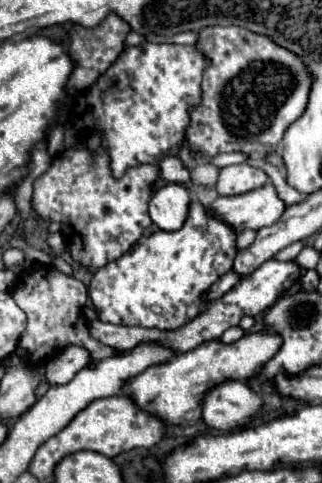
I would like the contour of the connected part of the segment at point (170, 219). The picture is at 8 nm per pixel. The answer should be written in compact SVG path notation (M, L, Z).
M167 182L157 188L149 202L149 216L159 230L179 230L189 210L189 192L185 186Z

